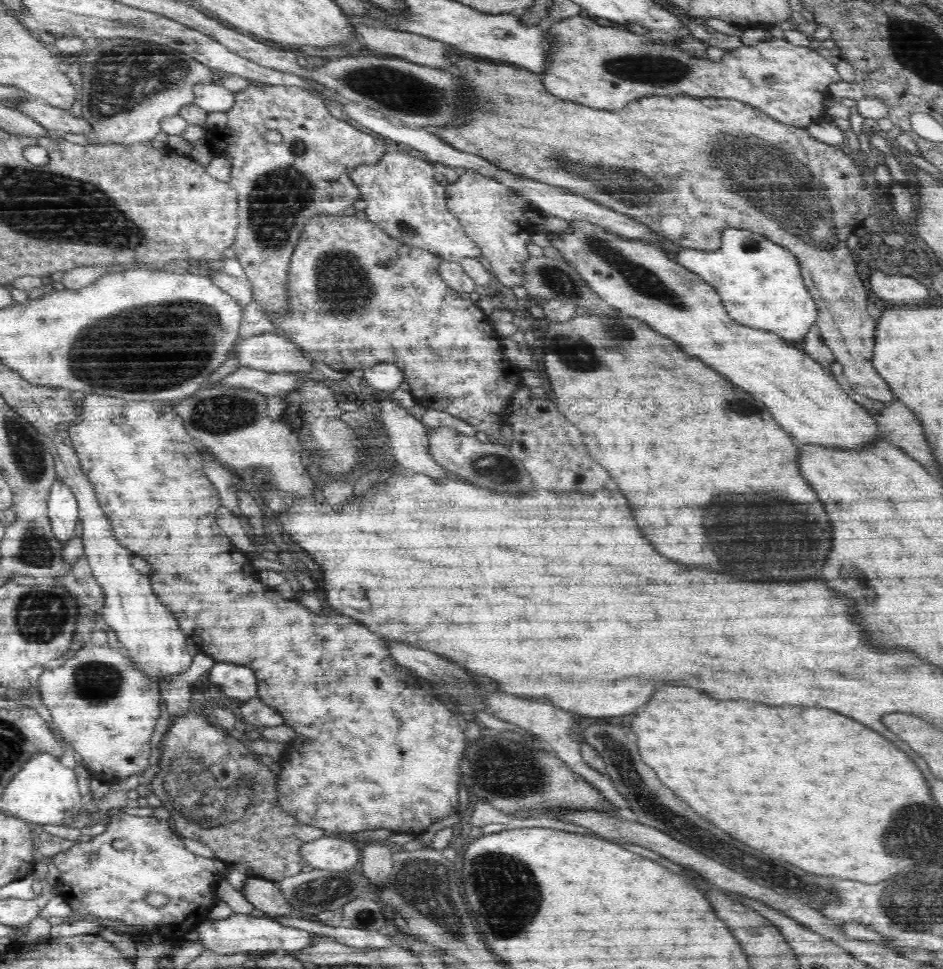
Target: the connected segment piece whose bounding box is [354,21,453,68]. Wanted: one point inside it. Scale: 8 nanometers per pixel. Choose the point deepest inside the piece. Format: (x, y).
(429, 52)

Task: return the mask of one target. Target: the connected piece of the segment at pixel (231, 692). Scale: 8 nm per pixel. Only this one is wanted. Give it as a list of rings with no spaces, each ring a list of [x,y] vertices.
[[[215,661],[208,677],[232,702],[246,702],[257,697],[256,675],[248,667]]]

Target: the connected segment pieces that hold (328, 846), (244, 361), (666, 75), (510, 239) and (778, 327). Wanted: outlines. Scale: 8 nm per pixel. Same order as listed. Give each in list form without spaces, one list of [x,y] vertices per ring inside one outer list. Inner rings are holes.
[[[332,834],[316,838],[301,846],[300,854],[303,856],[306,865],[309,869],[328,872],[343,872],[349,871],[361,862],[360,844],[342,838],[335,838]]]
[[[262,334],[238,340],[234,346],[236,360],[241,367],[265,370],[266,372],[310,371],[312,359],[282,336]]]
[[[572,16],[564,20],[543,24],[547,27],[547,53],[541,82],[550,94],[562,100],[588,105],[596,109],[620,109],[641,96],[688,96],[734,99],[759,108],[772,119],[806,129],[820,122],[825,113],[826,88],[842,79],[837,69],[816,49],[792,44],[783,38],[767,38],[755,46],[742,45],[724,53],[723,58],[713,62],[707,57],[692,57],[676,45],[664,45],[652,39],[630,32],[622,26],[601,23],[595,18]]]
[[[467,171],[452,177],[444,190],[448,210],[456,215],[467,237],[480,247],[484,258],[490,262],[492,275],[506,288],[521,289],[524,284],[522,266],[530,258],[526,246],[530,244],[534,230],[529,224],[526,225],[526,212],[534,204],[494,177],[485,177],[478,172]]]
[[[726,225],[721,230],[719,247],[714,250],[683,248],[678,252],[677,259],[684,268],[690,269],[706,281],[721,296],[723,305],[732,320],[740,325],[751,325],[754,329],[777,334],[796,348],[803,349],[804,338],[815,329],[817,310],[812,295],[804,284],[803,272],[800,271],[800,260],[791,249],[776,244],[763,233],[752,232],[735,225]]]

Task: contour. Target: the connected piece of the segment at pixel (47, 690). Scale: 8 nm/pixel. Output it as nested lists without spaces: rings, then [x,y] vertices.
[[[106,645],[81,646],[76,648],[74,656],[69,656],[64,666],[43,672],[40,676],[42,706],[48,706],[52,712],[54,726],[64,734],[74,750],[82,756],[92,778],[116,784],[118,780],[140,774],[148,767],[150,756],[150,737],[160,716],[161,692],[157,682],[151,682],[133,666],[132,659],[120,650]]]

